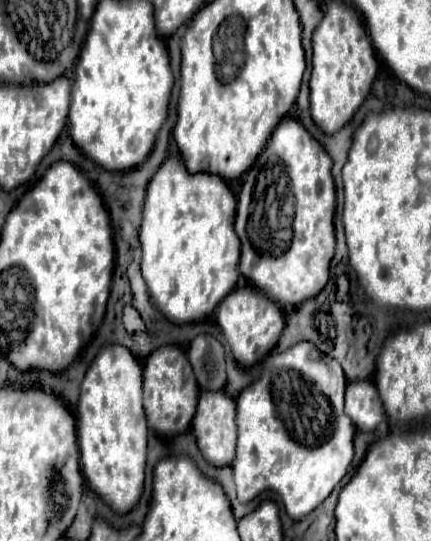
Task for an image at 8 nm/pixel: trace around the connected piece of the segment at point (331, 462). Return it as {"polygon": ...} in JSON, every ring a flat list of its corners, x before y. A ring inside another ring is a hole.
{"polygon":[[298,341,286,351,272,351,260,369,260,377,252,381,236,397,236,425,238,425,238,445,236,457,232,461,234,481,238,499,242,503,252,501,262,491,276,491,288,515,298,521,314,511,342,481,348,465,354,457,352,437,356,427,348,421,344,413,344,387,346,377,340,367,330,367,318,349,308,341]]}

